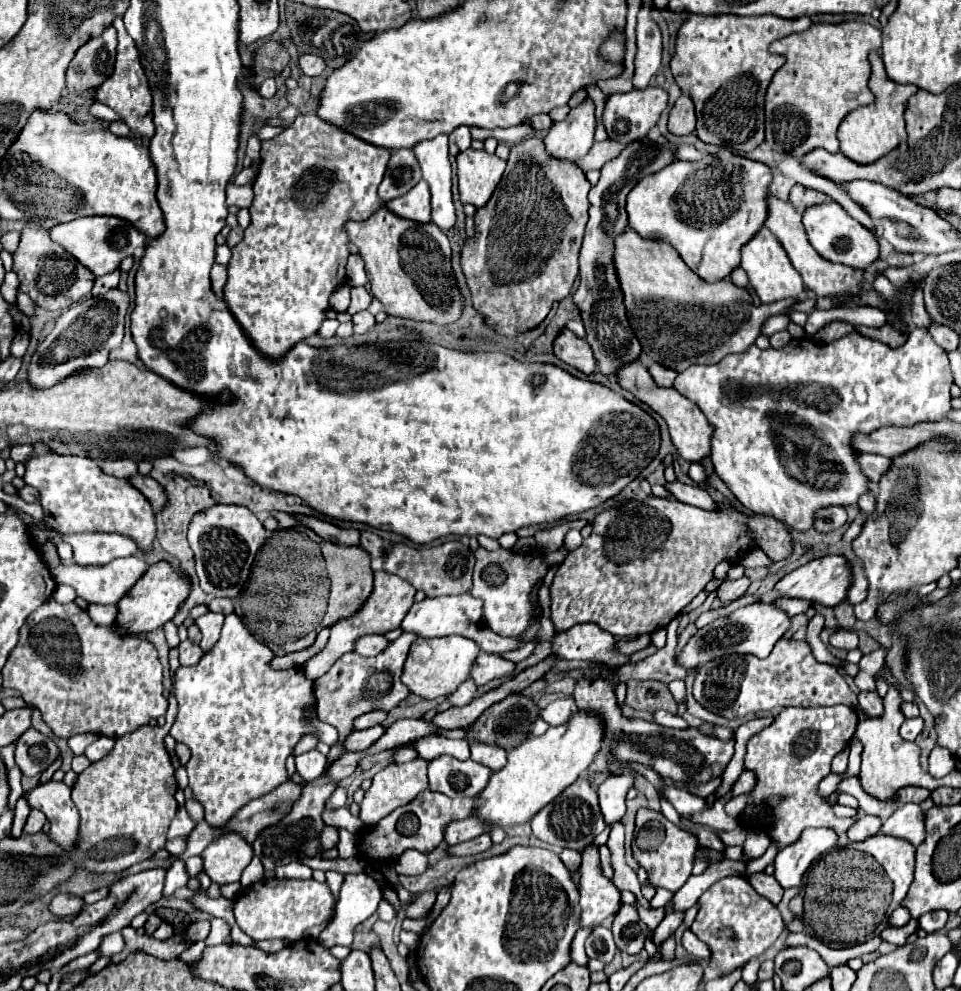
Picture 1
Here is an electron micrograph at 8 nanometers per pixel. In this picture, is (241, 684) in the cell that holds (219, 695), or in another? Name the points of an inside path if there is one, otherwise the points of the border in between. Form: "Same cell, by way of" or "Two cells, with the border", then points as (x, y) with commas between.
Same cell, by way of (230, 688)

